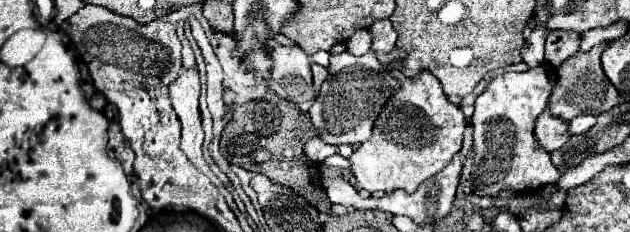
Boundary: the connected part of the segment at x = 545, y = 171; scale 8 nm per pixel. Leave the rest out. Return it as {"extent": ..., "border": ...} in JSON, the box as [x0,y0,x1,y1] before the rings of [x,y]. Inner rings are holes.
{"extent":[472,64,560,196],"border":[[[540,64],[526,72],[508,72],[496,76],[486,92],[476,100],[476,112],[472,116],[474,130],[474,170],[472,170],[472,190],[478,196],[496,196],[500,188],[510,186],[514,192],[536,192],[546,184],[554,184],[560,172],[552,166],[550,154],[538,144],[534,136],[534,122],[546,108],[556,76],[550,64]],[[490,136],[490,150],[488,150]]]}

